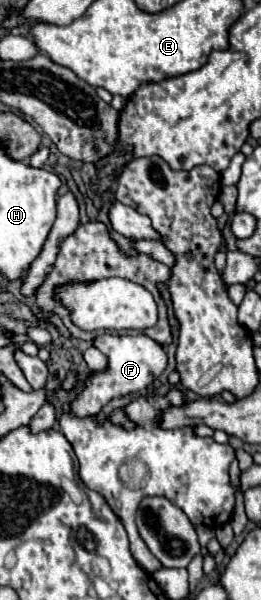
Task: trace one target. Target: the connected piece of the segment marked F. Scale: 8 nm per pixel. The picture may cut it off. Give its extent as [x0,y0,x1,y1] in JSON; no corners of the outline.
[69,334,167,418]

